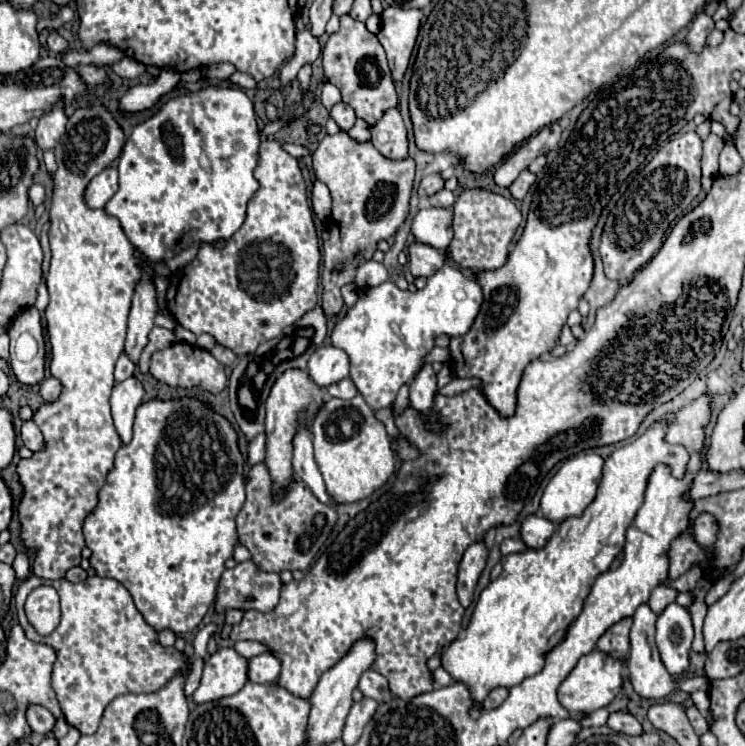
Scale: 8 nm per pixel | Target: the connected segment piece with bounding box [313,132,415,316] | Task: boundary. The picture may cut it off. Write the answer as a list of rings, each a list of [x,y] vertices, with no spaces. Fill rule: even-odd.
[[[339,132],[335,136],[327,134],[319,142],[319,148],[313,154],[313,170],[315,170],[316,178],[321,182],[325,182],[325,185],[331,190],[331,222],[333,222],[333,230],[329,230],[329,240],[323,244],[325,270],[323,270],[323,276],[321,276],[321,284],[323,284],[321,304],[323,304],[327,316],[335,316],[343,308],[343,298],[341,298],[339,288],[343,284],[353,282],[357,266],[361,262],[371,260],[373,252],[377,250],[377,242],[395,236],[395,232],[405,222],[405,218],[409,214],[409,198],[411,198],[413,178],[415,178],[415,160],[405,158],[401,162],[393,162],[393,160],[385,158],[371,142],[357,142],[347,132]],[[339,262],[343,264],[343,270],[333,272],[333,266],[339,264]]]

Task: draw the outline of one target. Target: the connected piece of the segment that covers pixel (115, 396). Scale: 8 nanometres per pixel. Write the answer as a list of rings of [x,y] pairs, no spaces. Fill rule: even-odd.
[[[129,378],[113,388],[111,394],[111,414],[113,414],[113,424],[115,430],[121,438],[121,444],[131,442],[131,426],[137,408],[143,402],[143,386],[137,378]]]

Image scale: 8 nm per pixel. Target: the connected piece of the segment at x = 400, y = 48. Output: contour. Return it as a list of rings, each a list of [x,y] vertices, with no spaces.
[[[385,8],[381,14],[381,30],[377,34],[383,44],[395,82],[401,82],[409,66],[411,52],[421,24],[421,10],[403,10],[403,8]]]

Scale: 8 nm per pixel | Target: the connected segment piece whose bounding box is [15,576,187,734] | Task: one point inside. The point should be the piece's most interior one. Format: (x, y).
(104, 648)

